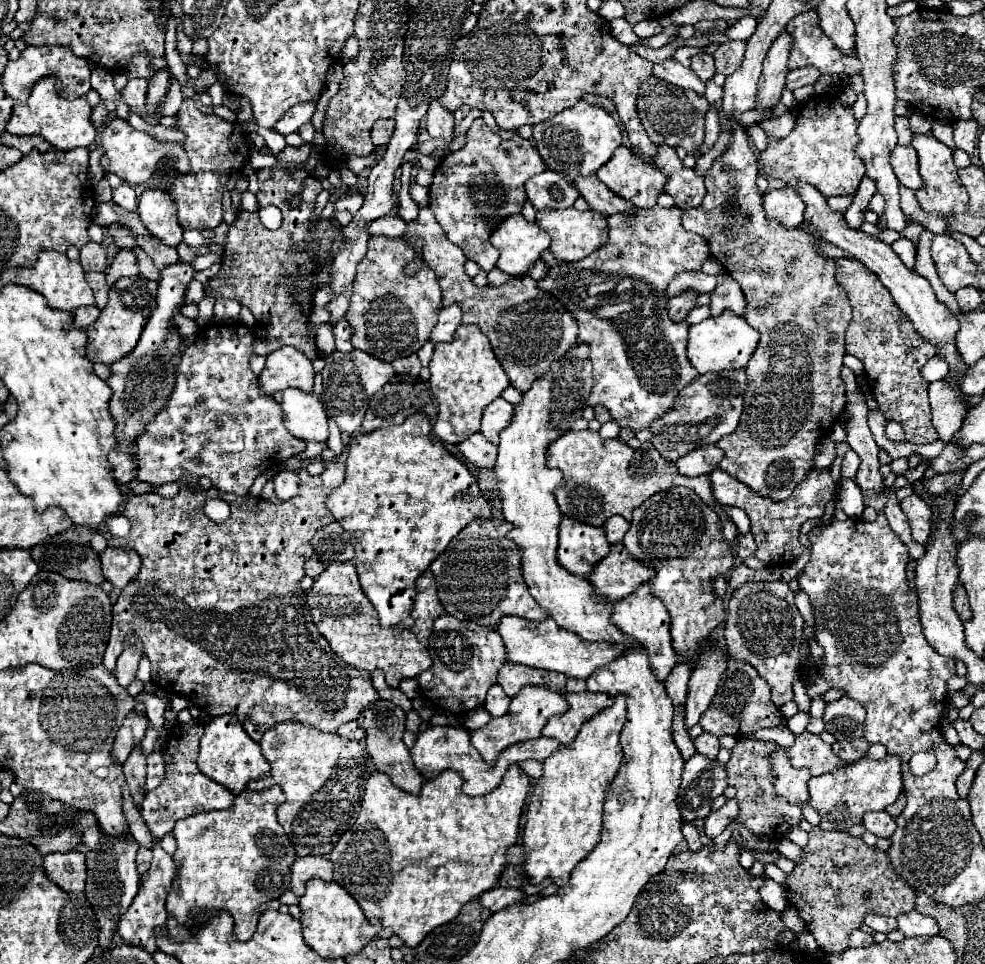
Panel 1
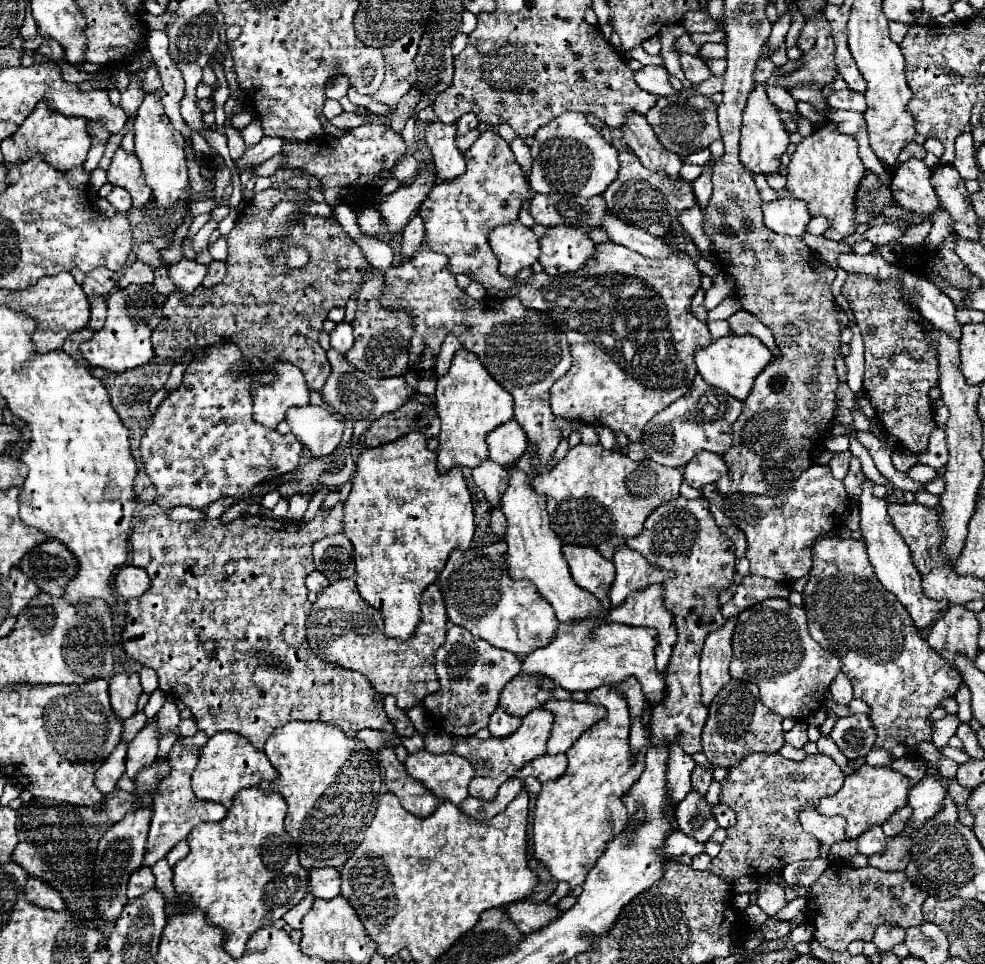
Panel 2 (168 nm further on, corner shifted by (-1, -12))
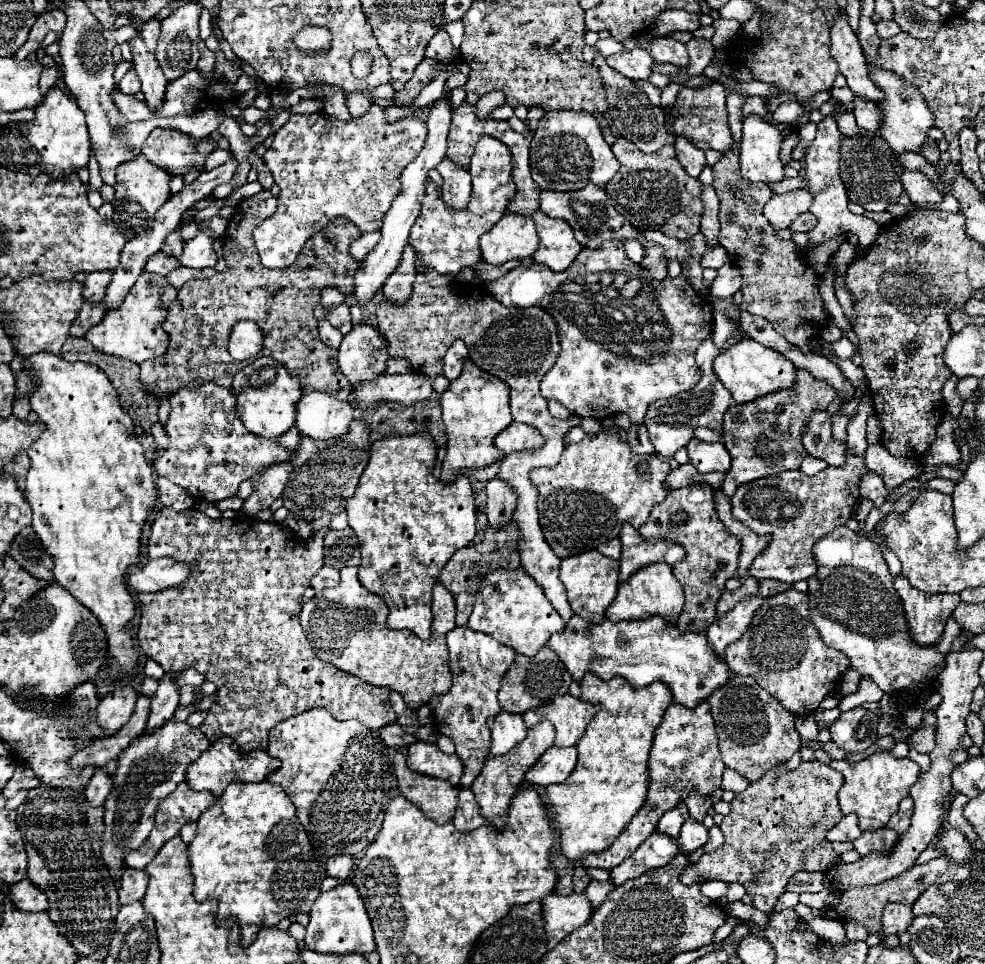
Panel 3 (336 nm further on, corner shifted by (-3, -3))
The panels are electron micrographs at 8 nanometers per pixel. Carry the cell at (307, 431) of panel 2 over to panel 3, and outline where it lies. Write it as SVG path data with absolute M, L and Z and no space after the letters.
M308 393L302 395L302 399L296 403L296 427L302 435L308 435L312 439L338 439L348 431L348 425L352 421L352 407L348 401L338 401L332 395L324 393Z

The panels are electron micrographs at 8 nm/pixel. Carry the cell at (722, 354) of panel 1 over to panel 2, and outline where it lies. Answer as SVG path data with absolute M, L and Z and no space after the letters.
M736 334L714 340L710 346L696 350L696 366L698 366L698 372L702 374L702 378L708 384L722 388L724 392L728 392L730 396L734 396L742 402L750 394L750 388L752 388L756 376L762 372L762 368L766 368L766 364L770 364L772 358L774 358L772 352L760 340L756 340L752 336L736 336Z

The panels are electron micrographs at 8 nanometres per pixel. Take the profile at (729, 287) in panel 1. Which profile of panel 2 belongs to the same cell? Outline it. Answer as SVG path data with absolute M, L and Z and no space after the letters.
M740 310L740 312L736 312L734 316L730 316L728 322L730 322L734 334L738 334L738 336L750 334L750 336L758 338L760 342L764 342L774 356L780 356L780 350L778 350L778 346L774 344L774 336L772 336L770 328L766 328L766 326L764 326L758 318L754 318L750 312Z

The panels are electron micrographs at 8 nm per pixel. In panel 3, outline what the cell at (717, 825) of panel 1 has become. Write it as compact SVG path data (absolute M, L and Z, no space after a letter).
M654 831L624 863L620 863L618 867L614 867L610 871L612 883L622 885L628 879L640 877L648 869L666 865L666 863L672 861L672 857L676 853L680 853L678 839L674 839L674 837L666 835L666 833Z

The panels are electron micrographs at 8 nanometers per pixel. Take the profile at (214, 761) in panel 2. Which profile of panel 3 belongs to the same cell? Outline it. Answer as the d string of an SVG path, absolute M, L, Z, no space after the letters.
M228 735L220 737L218 741L214 741L202 755L200 759L196 759L196 763L192 763L188 767L188 775L186 781L190 785L192 791L210 791L212 795L220 797L222 791L234 783L234 781L264 781L266 775L270 775L272 771L276 771L280 767L280 759L274 759L268 755L268 751L262 749L254 749L248 753L242 753L240 747L236 745L236 741Z

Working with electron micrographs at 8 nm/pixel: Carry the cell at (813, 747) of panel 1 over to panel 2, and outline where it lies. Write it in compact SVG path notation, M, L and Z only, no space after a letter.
M764 752L748 754L740 762L740 766L728 772L728 780L722 784L722 804L730 806L736 812L736 824L726 830L728 836L722 842L720 854L710 864L710 872L726 880L728 884L734 884L742 876L752 876L758 880L766 876L778 876L792 862L818 858L820 844L818 840L814 840L814 836L802 830L798 822L798 812L802 812L802 808L816 808L818 800L822 796L838 792L842 788L842 782L844 782L842 770L836 766L836 762L830 756L824 754L808 756L804 762L792 762L782 758L780 754L764 754Z

